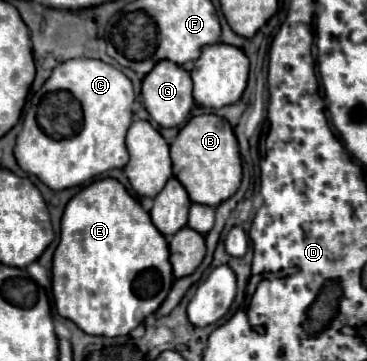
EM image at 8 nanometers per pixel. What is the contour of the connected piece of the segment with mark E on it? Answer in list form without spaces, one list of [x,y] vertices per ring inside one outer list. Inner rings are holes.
[[[101,178],[79,190],[65,206],[61,218],[61,238],[53,256],[53,296],[57,312],[93,336],[127,336],[147,316],[155,314],[169,288],[173,270],[169,264],[169,244],[153,226],[149,212],[143,210],[127,188],[115,178]]]

